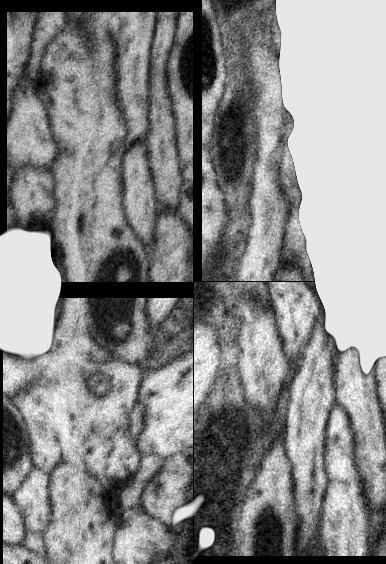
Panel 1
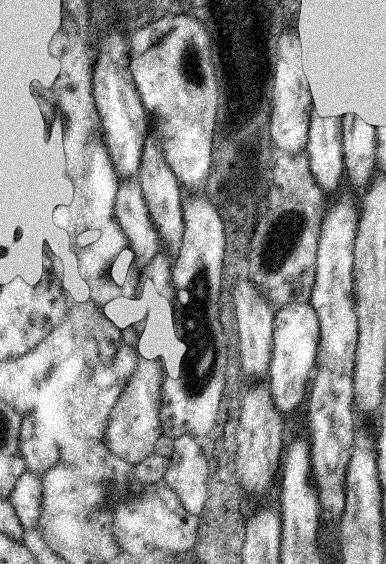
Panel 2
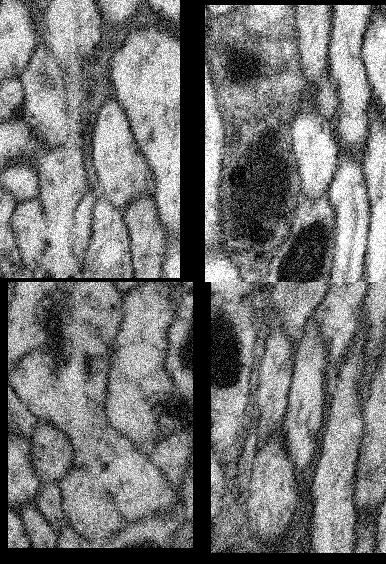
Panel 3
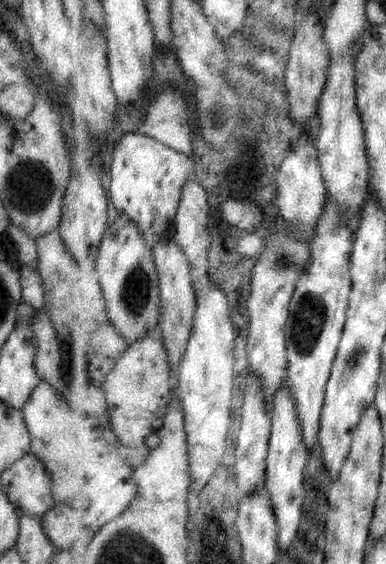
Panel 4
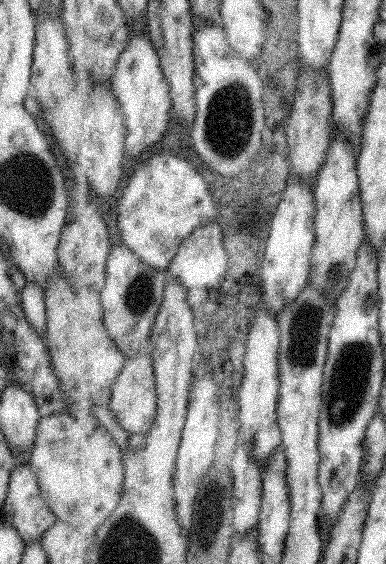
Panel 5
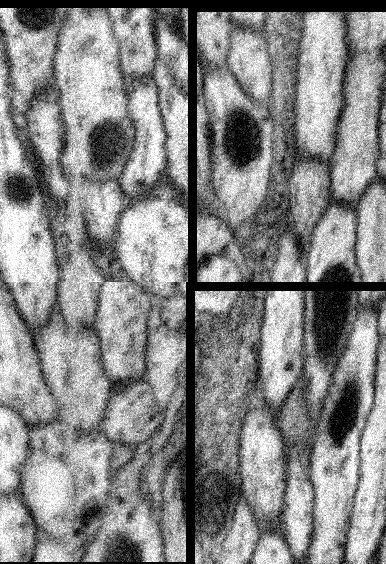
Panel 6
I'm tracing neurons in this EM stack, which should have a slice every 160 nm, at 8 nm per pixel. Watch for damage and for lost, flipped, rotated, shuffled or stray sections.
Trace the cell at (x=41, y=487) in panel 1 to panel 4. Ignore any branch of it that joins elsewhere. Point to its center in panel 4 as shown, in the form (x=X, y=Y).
(x=33, y=546)

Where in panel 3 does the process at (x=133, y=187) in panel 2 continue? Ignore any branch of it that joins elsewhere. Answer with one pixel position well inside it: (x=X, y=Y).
(x=108, y=266)

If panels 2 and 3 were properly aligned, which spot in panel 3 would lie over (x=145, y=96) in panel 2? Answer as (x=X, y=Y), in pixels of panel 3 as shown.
(x=130, y=87)

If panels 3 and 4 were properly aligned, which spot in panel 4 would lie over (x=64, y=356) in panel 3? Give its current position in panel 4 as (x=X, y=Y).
(x=63, y=372)

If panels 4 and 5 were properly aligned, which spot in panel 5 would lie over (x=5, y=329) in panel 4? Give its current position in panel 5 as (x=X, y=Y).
(x=8, y=333)

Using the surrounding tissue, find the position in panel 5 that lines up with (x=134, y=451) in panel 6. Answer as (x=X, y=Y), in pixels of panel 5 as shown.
(x=142, y=455)

